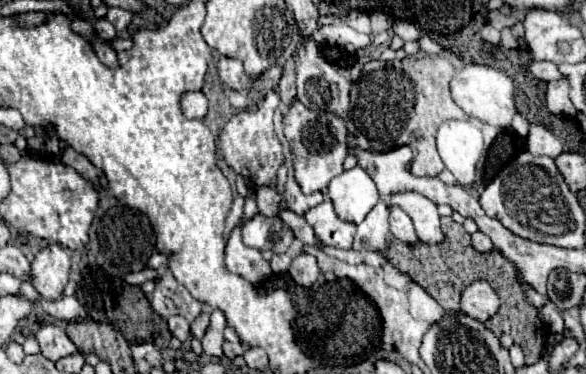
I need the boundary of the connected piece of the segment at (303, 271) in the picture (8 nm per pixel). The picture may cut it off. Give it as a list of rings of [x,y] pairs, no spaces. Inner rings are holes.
[[[310,254],[296,256],[292,260],[292,266],[290,266],[290,276],[300,286],[312,286],[320,276],[320,268],[318,268],[316,258],[310,256]]]

